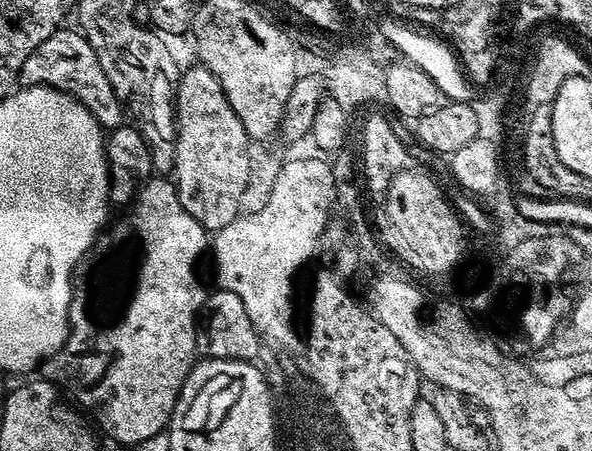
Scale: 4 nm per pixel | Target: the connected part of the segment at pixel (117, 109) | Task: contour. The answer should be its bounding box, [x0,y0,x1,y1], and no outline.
[20,28,127,131]

